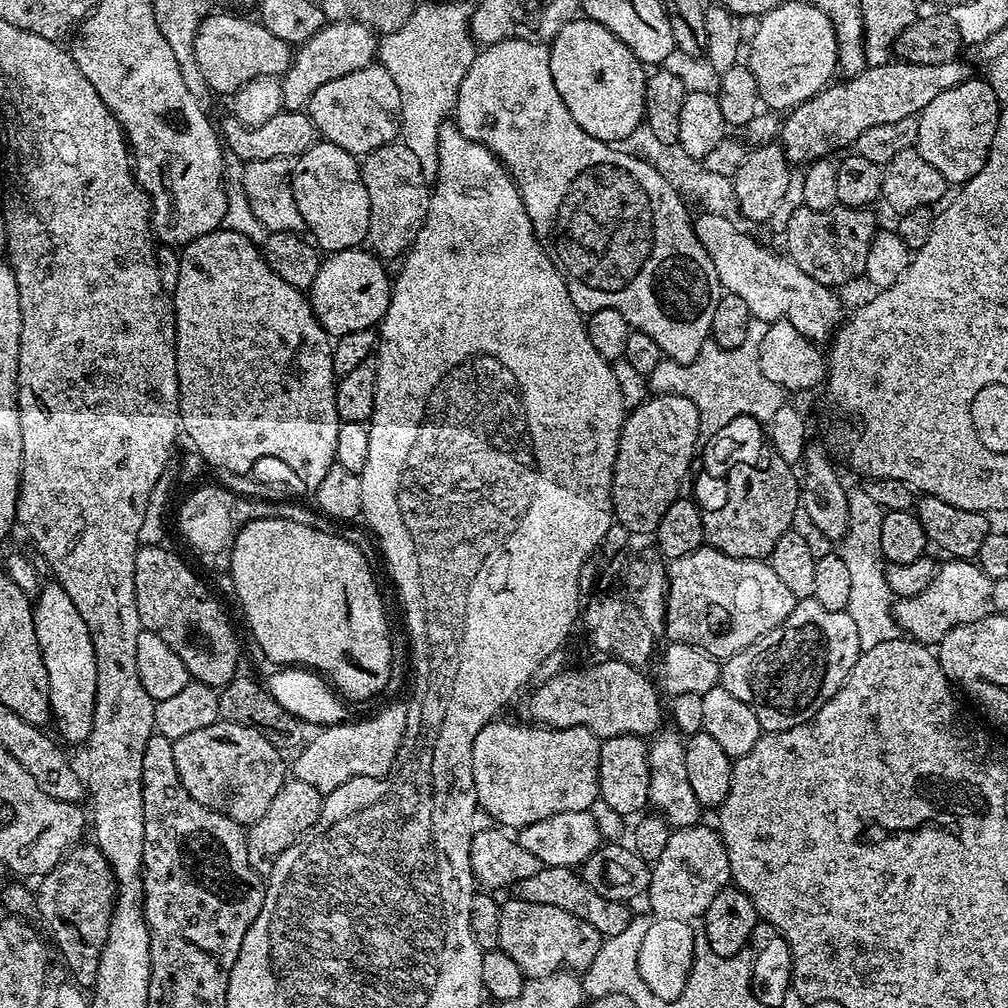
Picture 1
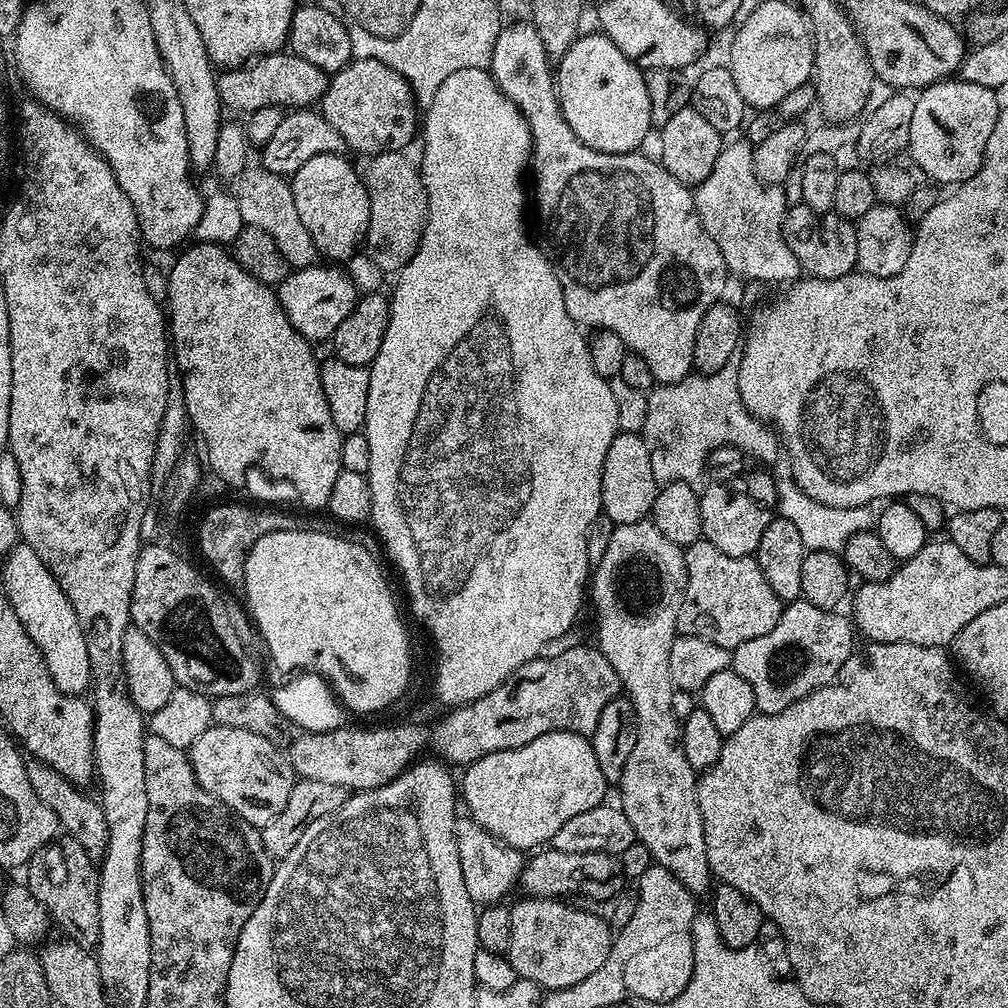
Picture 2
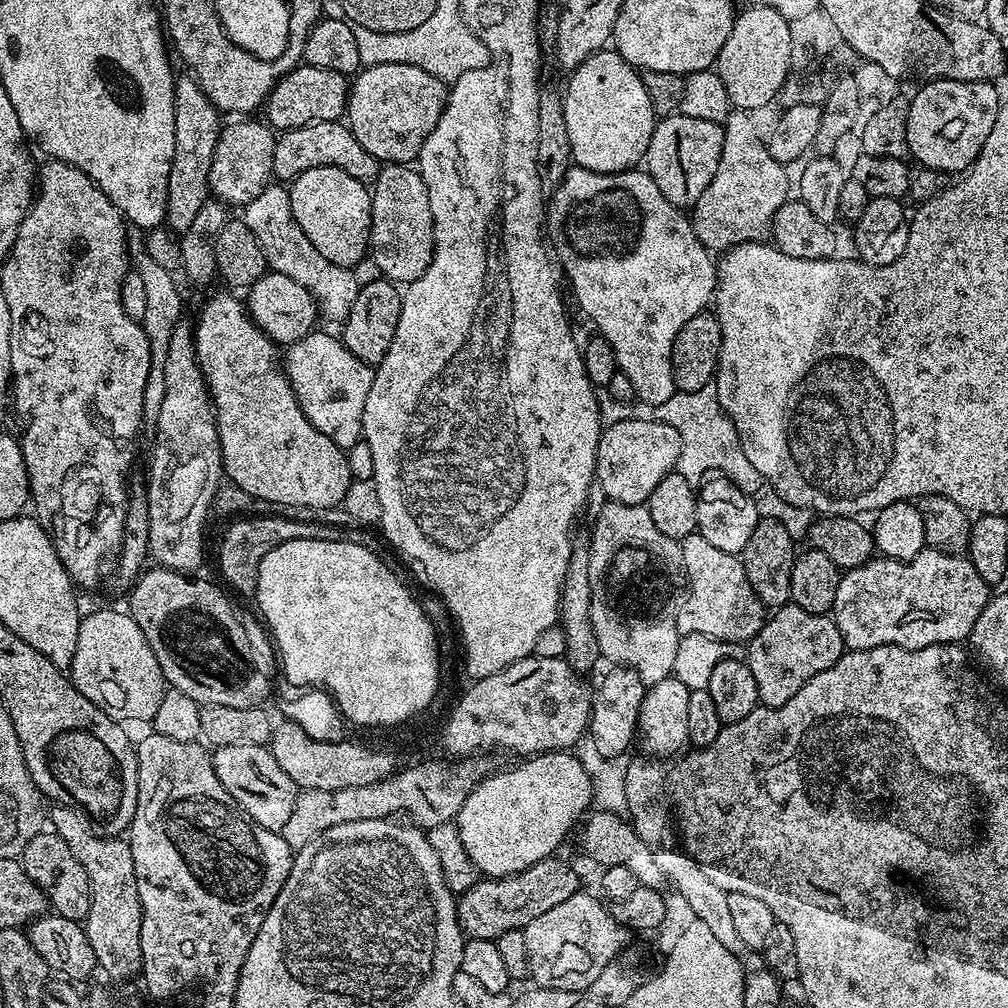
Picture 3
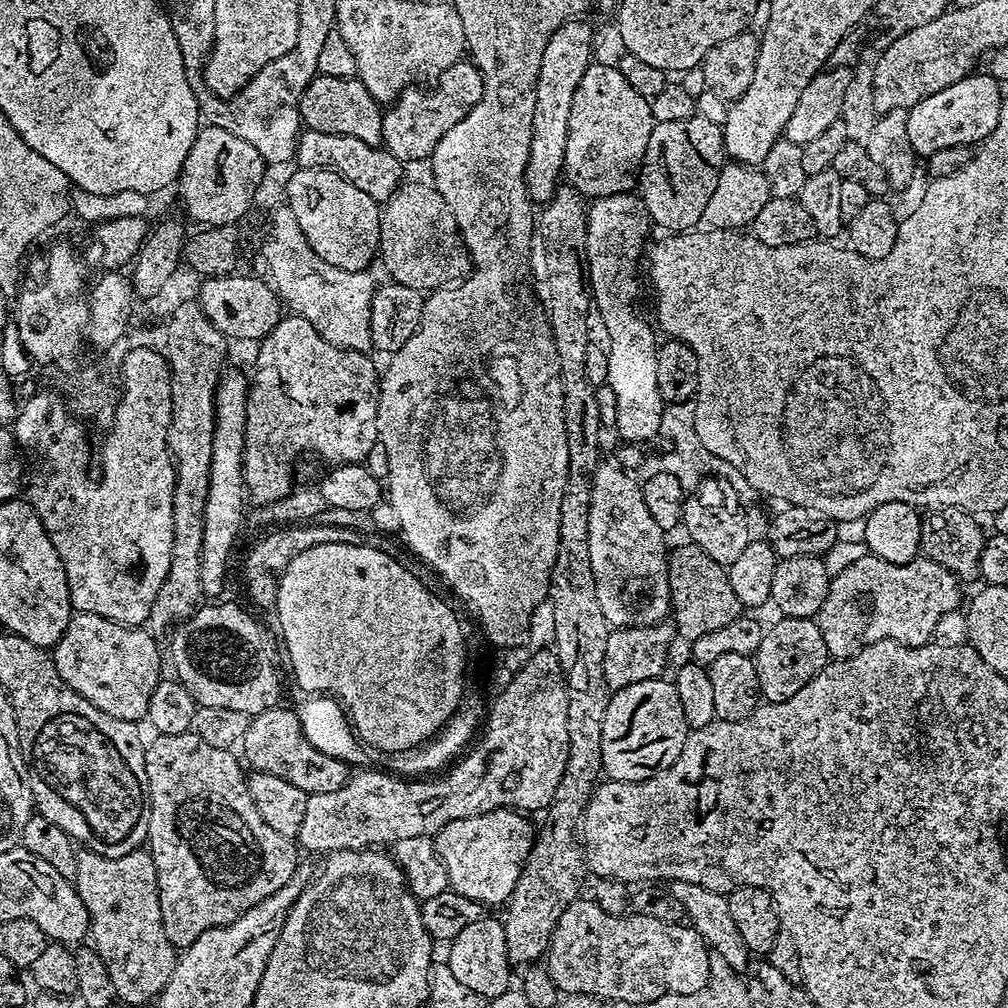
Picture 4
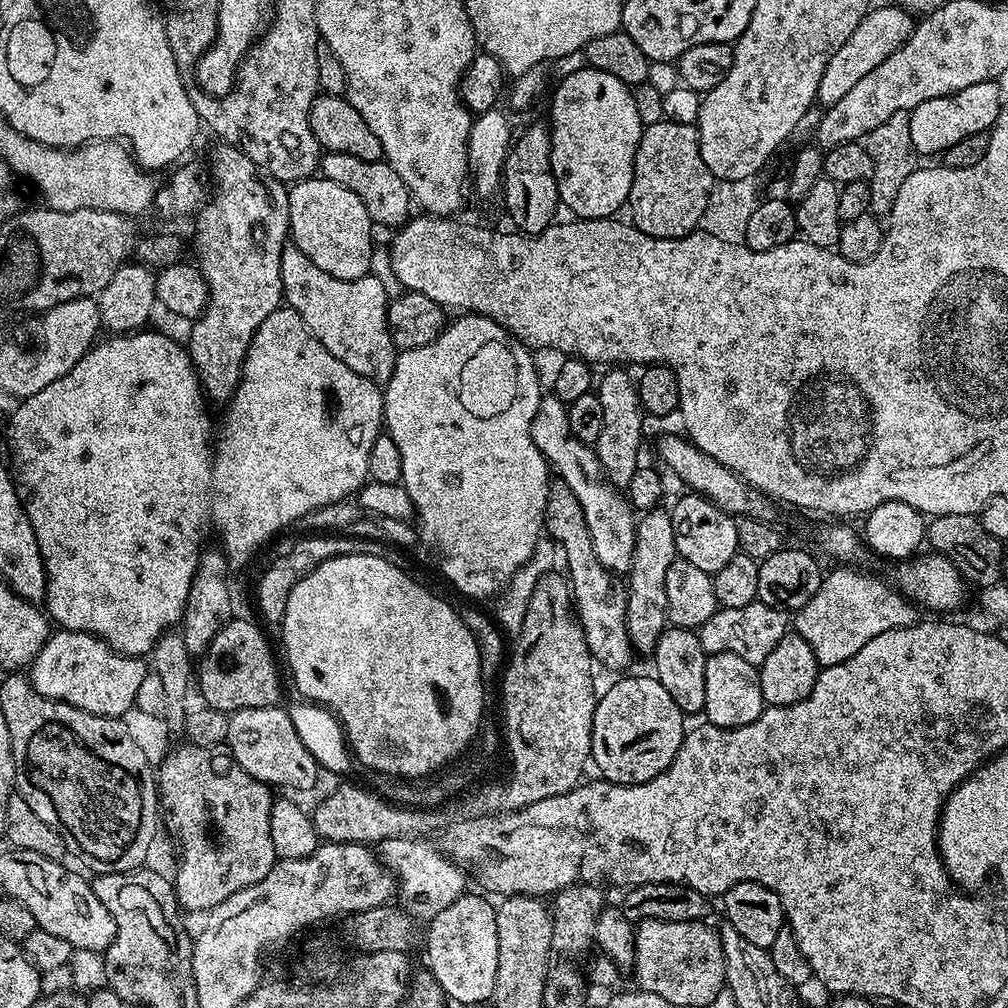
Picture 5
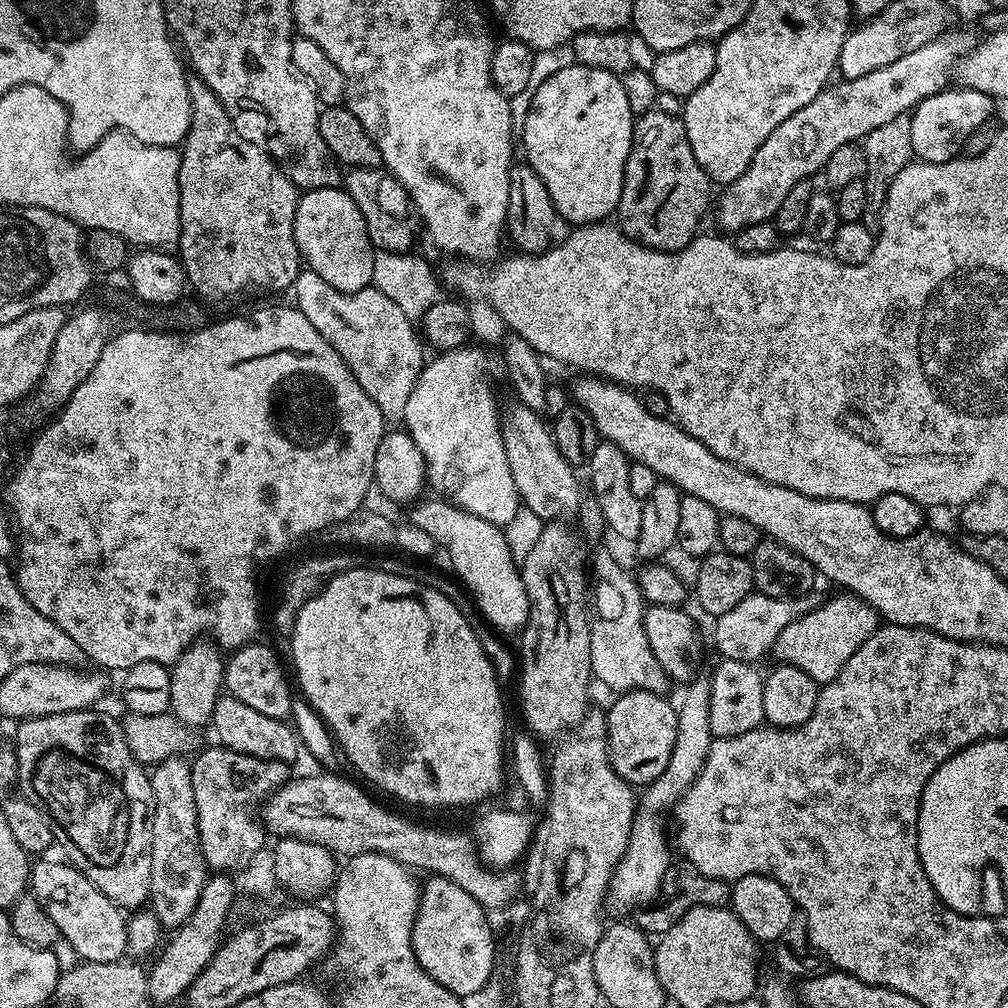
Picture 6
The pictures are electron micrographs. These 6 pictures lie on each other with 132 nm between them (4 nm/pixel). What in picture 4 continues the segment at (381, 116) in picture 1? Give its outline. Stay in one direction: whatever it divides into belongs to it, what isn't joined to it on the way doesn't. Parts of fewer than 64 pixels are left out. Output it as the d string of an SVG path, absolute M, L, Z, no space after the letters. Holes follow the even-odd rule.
M462 58L454 66L435 73L434 80L436 84L430 85L429 88L405 88L397 100L393 100L383 109L383 147L402 162L427 161L434 146L442 142L442 134L446 134L446 130L454 130L454 126L458 126L458 122L462 122L462 118L466 118L466 114L470 114L470 110L478 106L484 93L482 74L468 58Z

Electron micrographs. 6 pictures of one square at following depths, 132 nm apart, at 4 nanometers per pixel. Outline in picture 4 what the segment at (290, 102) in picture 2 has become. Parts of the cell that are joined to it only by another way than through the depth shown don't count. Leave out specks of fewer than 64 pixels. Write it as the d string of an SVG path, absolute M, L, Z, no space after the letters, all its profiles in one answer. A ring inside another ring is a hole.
M317 74L300 99L300 119L307 130L322 130L322 134L346 134L375 148L381 147L384 142L382 105L372 97L370 90L366 90L359 78L330 78Z

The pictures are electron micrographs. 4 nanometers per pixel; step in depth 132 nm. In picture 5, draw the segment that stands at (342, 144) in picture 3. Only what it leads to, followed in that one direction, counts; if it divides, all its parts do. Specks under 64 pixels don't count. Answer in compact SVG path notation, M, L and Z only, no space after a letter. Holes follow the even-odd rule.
M324 152L320 157L319 175L330 182L338 182L338 186L346 186L358 198L362 198L362 206L366 206L366 214L370 214L373 225L384 228L399 229L409 219L408 207L414 201L409 193L406 182L398 178L398 174L384 160L366 162L362 158L354 158L354 154L338 154Z

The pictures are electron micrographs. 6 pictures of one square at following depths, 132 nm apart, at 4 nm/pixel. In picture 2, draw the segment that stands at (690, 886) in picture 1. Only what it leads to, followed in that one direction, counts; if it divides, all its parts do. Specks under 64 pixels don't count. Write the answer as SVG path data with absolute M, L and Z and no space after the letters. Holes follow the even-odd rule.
M653 863L646 874L640 876L638 887L640 892L635 893L634 918L630 918L630 922L626 922L626 926L615 933L606 958L606 962L614 962L614 966L618 966L618 984L622 986L622 990L630 990L626 978L630 958L637 956L642 950L658 946L671 935L687 933L691 929L692 919L698 914L697 897L686 890L686 886L682 886L682 882L678 882L678 878L674 878L674 874L670 874L670 870L666 870L661 864Z

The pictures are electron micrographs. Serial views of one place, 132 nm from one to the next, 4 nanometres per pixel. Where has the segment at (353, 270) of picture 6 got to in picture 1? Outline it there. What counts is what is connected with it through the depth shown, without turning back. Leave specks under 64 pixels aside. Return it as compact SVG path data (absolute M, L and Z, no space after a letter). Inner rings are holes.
M318 142L295 161L292 189L305 229L309 233L312 231L311 239L321 253L359 248L367 241L370 198L362 182L357 157L334 143Z

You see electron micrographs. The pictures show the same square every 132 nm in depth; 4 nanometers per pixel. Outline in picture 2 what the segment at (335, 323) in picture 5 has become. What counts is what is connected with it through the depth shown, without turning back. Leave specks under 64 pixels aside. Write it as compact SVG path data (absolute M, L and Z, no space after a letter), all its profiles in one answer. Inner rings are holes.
M263 166L245 171L239 177L240 185L234 188L234 195L238 202L238 210L242 210L242 218L249 228L266 230L274 240L274 246L288 263L289 269L311 268L317 263L318 253L314 246L314 238L310 238L310 230L302 226L302 218L298 214L298 206L294 206L292 185L287 179L273 172L268 172Z

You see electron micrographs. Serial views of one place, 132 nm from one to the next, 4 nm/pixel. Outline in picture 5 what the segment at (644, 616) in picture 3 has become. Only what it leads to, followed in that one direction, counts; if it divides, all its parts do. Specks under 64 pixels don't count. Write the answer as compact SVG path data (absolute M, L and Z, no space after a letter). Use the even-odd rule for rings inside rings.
M553 394L541 395L538 414L534 414L530 434L534 446L547 460L549 469L555 475L556 472L560 475L559 483L578 500L598 562L612 574L627 573L634 558L637 513L627 495L609 480L605 480L602 462L595 447L574 438L570 430L567 404Z

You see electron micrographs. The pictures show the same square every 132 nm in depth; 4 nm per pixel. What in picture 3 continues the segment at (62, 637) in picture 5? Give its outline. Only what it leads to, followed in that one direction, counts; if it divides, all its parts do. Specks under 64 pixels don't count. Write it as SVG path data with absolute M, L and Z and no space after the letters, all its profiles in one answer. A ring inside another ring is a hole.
M104 608L83 617L78 626L78 642L74 646L74 658L70 669L70 679L98 710L102 710L112 720L131 722L134 719L152 720L158 714L158 706L166 691L166 681L146 642L146 634L134 622L134 618L124 610L115 612Z

